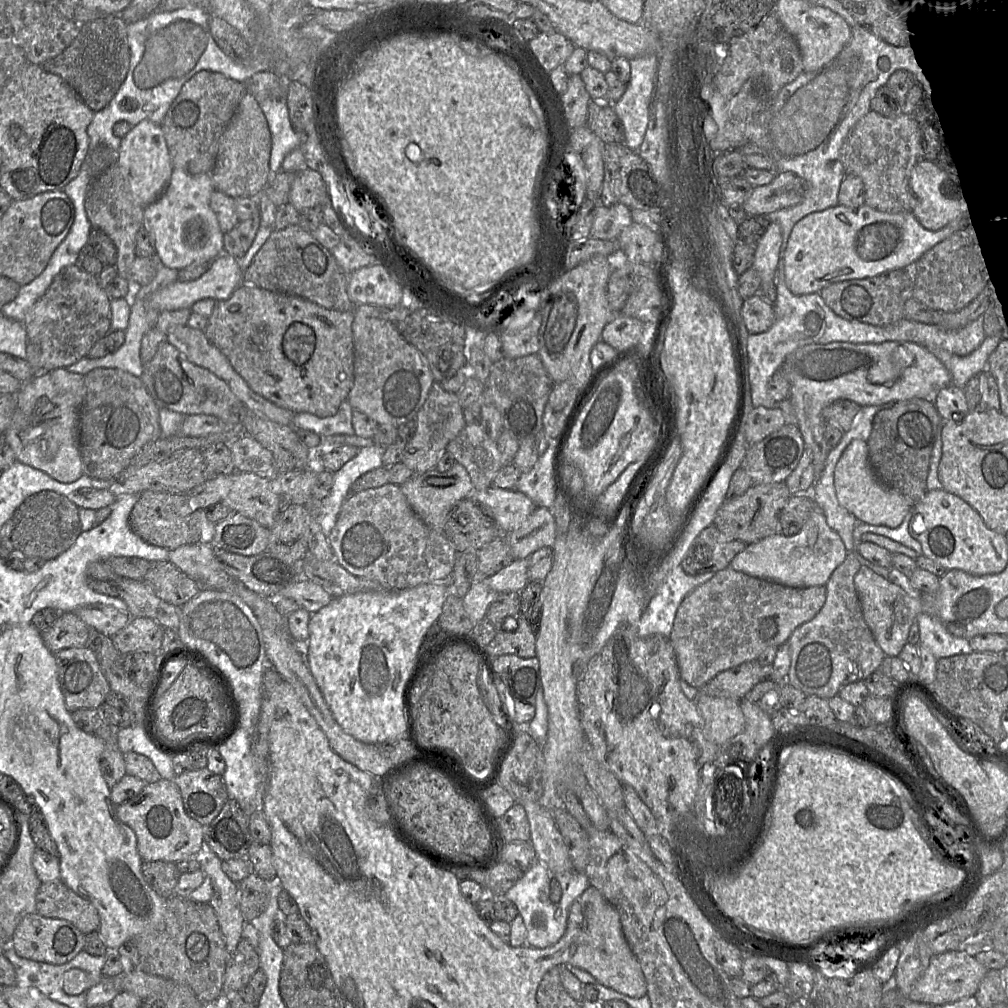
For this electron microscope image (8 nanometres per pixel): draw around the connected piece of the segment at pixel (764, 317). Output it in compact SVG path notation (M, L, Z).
M757 294L744 300L741 315L750 334L766 332L775 321L773 304Z

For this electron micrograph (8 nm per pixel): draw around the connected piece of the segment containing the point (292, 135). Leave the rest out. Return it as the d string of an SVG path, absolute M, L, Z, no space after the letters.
M287 97L256 100L261 107L271 132L270 170L272 175L281 170L285 157L300 147L299 134L294 130L287 105Z

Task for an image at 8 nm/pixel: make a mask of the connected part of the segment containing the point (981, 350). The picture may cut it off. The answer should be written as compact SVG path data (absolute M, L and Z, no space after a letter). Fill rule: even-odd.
M987 337L982 345L967 356L959 356L942 348L927 348L947 368L952 386L963 388L975 375L987 369L988 359L998 342Z

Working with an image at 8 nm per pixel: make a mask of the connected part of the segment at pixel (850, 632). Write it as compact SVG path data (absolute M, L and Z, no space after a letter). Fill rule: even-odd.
M848 552L845 560L833 571L825 585L826 601L820 611L813 619L798 626L787 641L791 664L786 682L802 691L806 696L815 695L823 699L831 699L838 695L843 686L868 678L879 668L886 657L864 619L855 589L854 578L860 567L859 560Z

